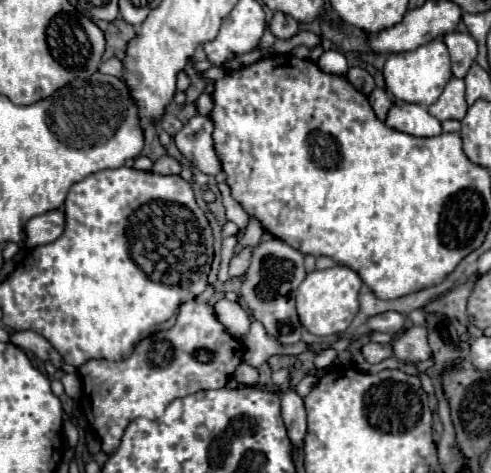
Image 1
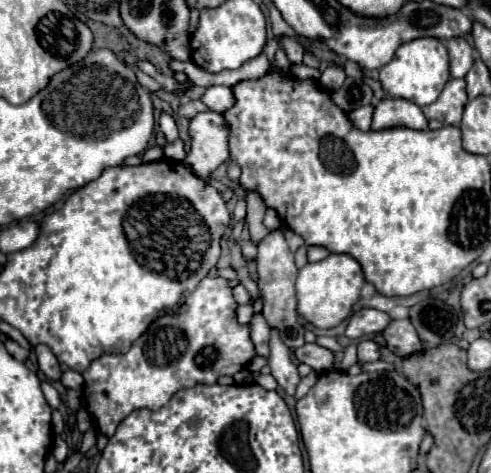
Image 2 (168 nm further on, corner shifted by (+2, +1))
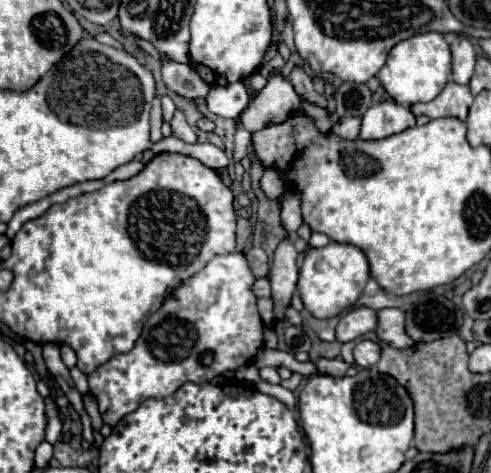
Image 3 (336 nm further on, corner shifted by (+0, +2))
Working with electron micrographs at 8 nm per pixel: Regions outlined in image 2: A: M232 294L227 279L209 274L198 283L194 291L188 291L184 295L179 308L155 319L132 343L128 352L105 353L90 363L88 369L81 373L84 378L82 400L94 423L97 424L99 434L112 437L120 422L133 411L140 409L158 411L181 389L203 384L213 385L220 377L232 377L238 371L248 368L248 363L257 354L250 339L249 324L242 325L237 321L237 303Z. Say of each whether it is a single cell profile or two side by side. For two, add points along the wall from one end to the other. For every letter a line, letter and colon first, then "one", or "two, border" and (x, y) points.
A: one

